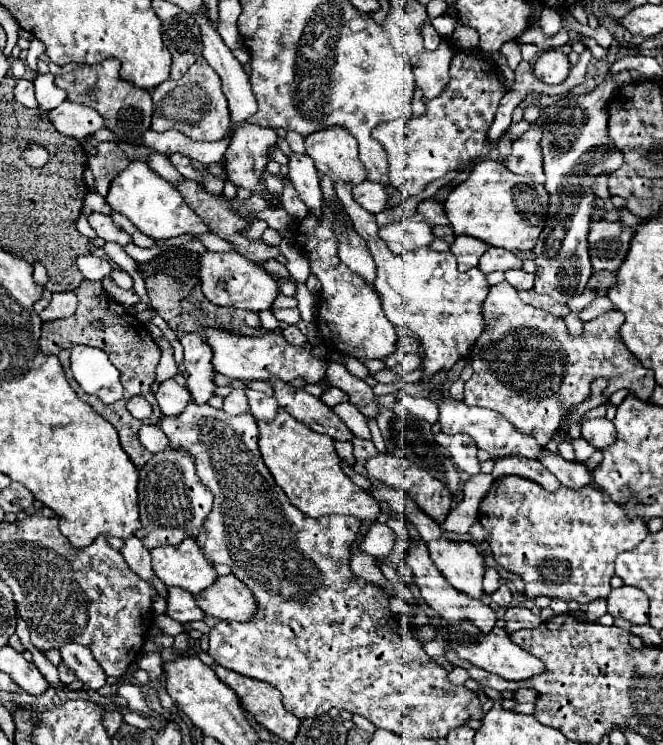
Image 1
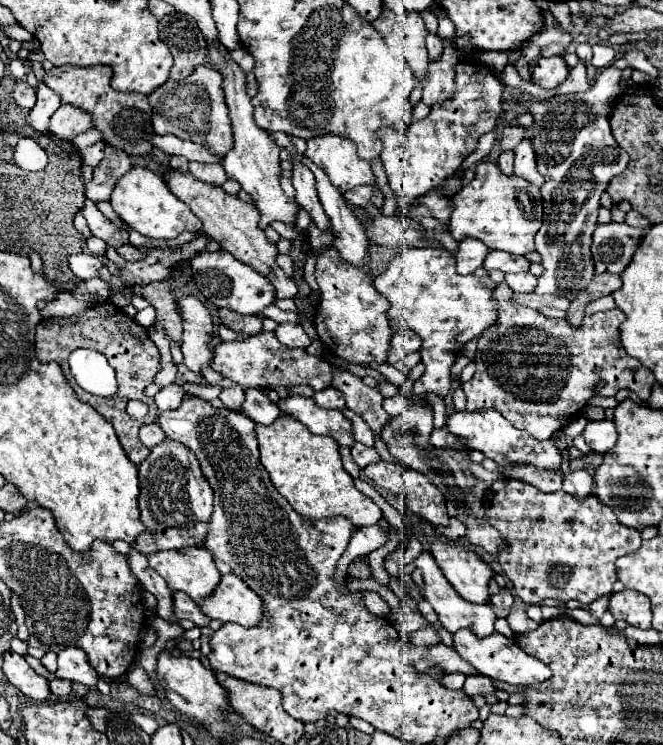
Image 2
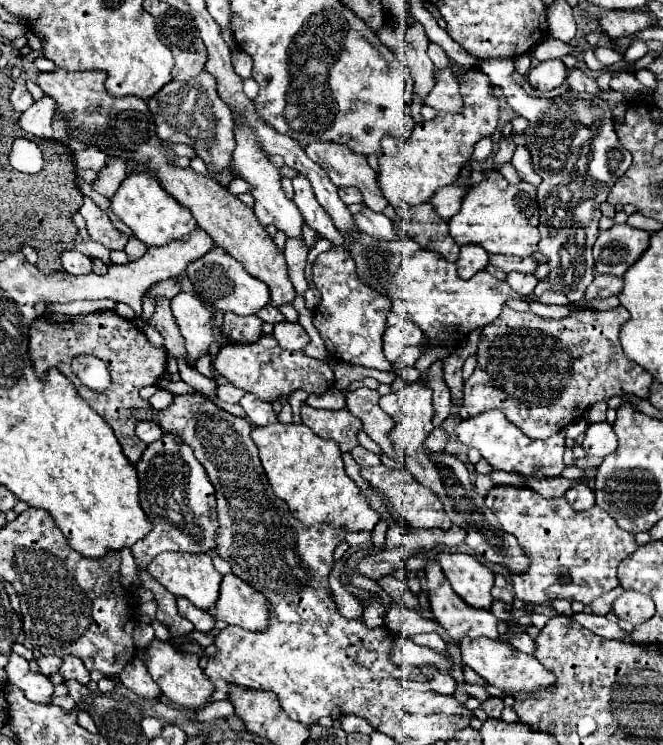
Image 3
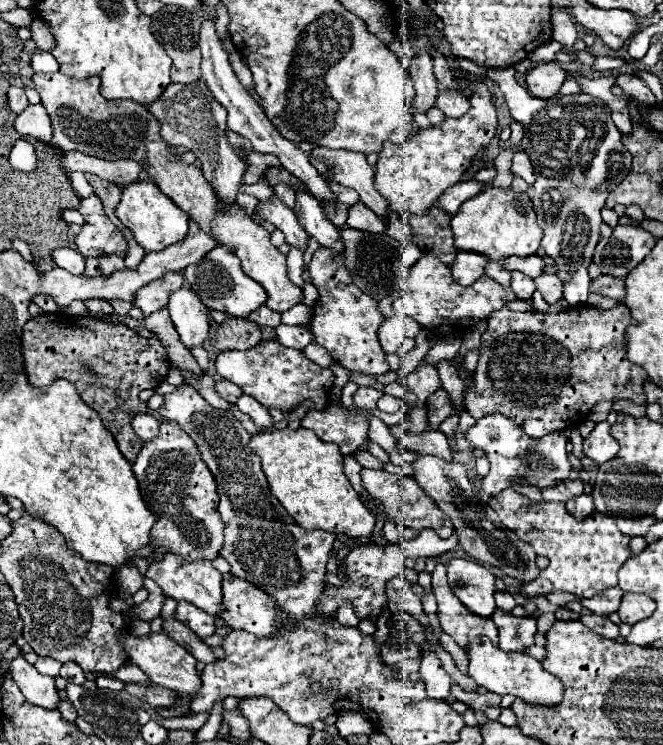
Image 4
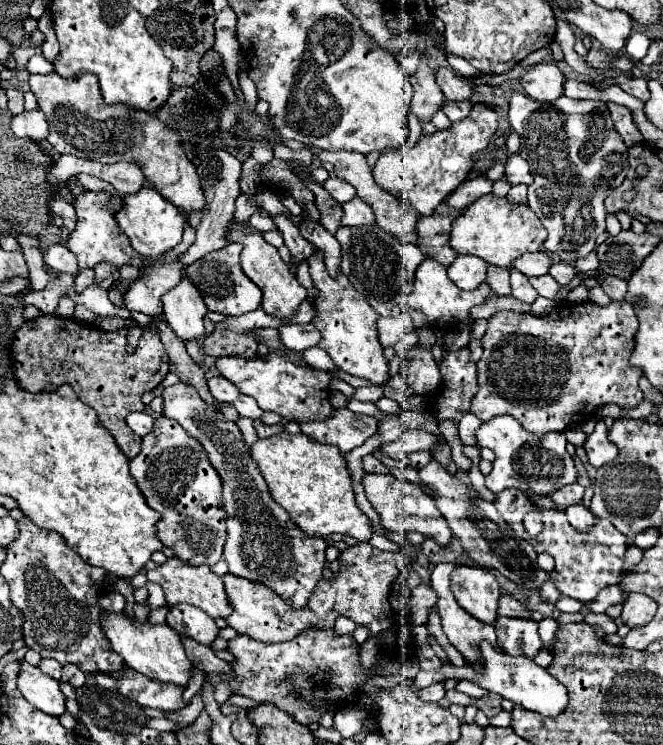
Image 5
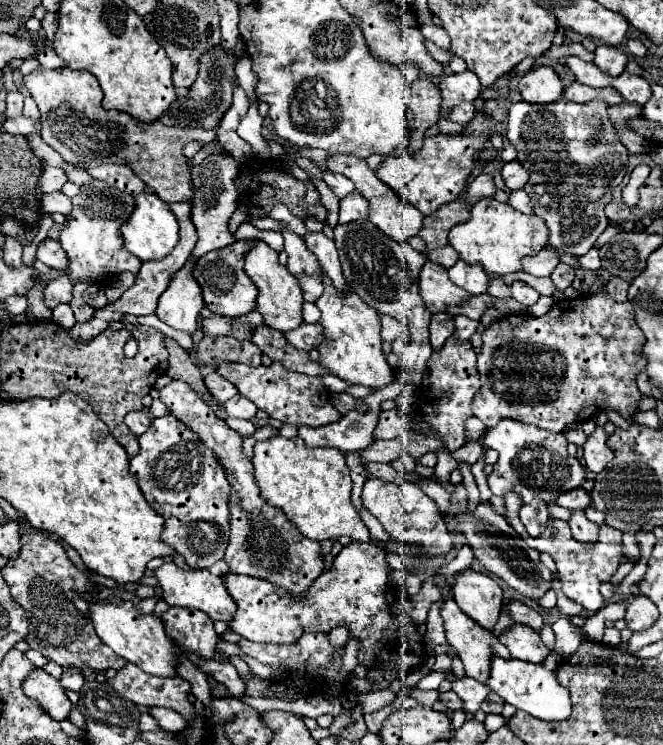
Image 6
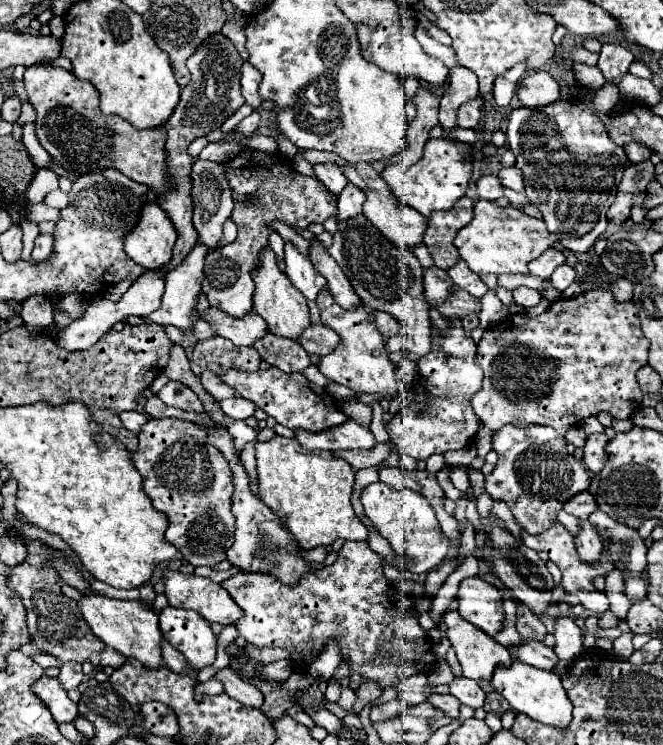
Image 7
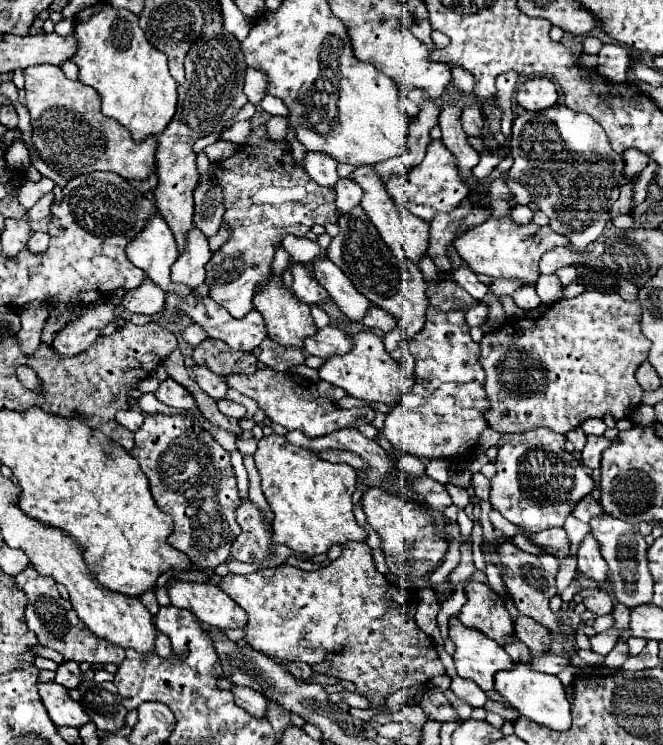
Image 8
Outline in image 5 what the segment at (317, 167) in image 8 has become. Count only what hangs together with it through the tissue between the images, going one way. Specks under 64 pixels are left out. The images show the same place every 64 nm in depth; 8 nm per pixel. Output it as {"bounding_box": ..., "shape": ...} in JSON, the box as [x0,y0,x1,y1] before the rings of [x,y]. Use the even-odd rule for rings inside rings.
{"bounding_box":[322,176,356,204],"shape":[[[330,176],[322,186],[324,186],[324,188],[330,192],[330,196],[332,196],[336,202],[340,202],[340,204],[344,204],[344,202],[348,202],[348,200],[352,200],[352,198],[356,196],[356,190],[352,188],[352,184],[348,184],[346,180],[340,180],[338,176]]]}

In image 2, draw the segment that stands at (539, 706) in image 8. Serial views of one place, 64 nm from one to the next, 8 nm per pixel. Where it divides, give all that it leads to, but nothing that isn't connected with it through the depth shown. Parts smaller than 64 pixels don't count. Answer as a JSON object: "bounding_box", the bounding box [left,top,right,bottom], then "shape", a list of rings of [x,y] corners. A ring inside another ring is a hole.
{"bounding_box":[454,630,552,686],"shape":[[[458,630],[454,634],[454,646],[456,646],[456,652],[466,662],[470,662],[480,674],[484,674],[496,682],[504,682],[504,684],[512,684],[512,686],[534,686],[552,676],[552,672],[546,664],[542,664],[534,656],[526,654],[516,642],[508,640],[506,636],[502,636],[498,632],[494,632],[492,636],[486,636],[486,638],[476,638],[476,636],[472,636],[470,630]]]}

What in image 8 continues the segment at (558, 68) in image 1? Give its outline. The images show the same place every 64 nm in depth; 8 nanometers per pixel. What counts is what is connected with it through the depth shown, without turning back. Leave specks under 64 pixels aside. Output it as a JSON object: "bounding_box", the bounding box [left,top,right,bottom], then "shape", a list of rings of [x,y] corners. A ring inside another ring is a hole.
{"bounding_box":[516,78,558,112],"shape":[[[532,78],[520,84],[516,92],[516,102],[528,112],[540,112],[558,102],[558,92],[552,80],[548,78]]]}

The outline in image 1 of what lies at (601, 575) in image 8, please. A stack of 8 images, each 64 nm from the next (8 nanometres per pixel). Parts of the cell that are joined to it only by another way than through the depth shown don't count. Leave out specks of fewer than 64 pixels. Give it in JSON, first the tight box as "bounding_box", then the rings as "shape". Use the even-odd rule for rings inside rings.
{"bounding_box":[540,452,592,488],"shape":[[[546,452],[540,456],[540,462],[552,472],[556,474],[556,478],[562,482],[562,486],[566,488],[584,488],[592,484],[592,476],[588,472],[588,468],[580,462],[568,462],[564,458],[560,458],[554,452]]]}

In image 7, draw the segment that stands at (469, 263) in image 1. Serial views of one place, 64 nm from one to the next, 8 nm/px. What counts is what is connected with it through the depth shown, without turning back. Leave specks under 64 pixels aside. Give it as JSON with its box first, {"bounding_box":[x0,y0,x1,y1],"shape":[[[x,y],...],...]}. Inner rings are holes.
{"bounding_box":[448,260,488,298],"shape":[[[458,260],[458,264],[448,270],[448,274],[450,274],[450,278],[454,280],[456,286],[464,288],[466,292],[470,292],[476,298],[482,298],[488,292],[486,284],[480,280],[480,276],[476,272],[472,272],[462,260]]]}

